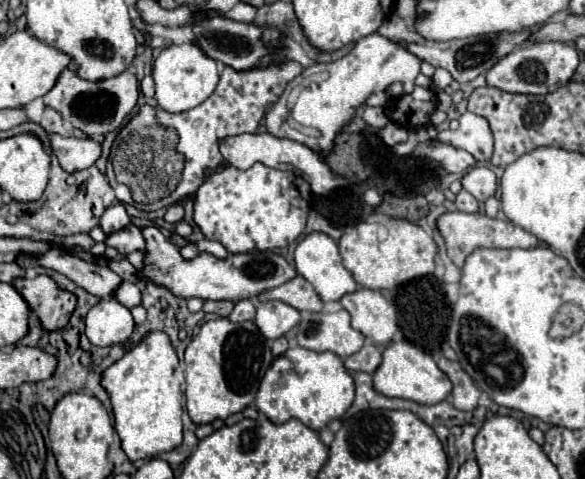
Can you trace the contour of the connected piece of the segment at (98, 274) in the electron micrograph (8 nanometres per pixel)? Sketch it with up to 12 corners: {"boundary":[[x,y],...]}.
{"boundary":[[52,246],[42,256],[20,254],[24,270],[56,270],[98,298],[122,282],[108,266]]}

